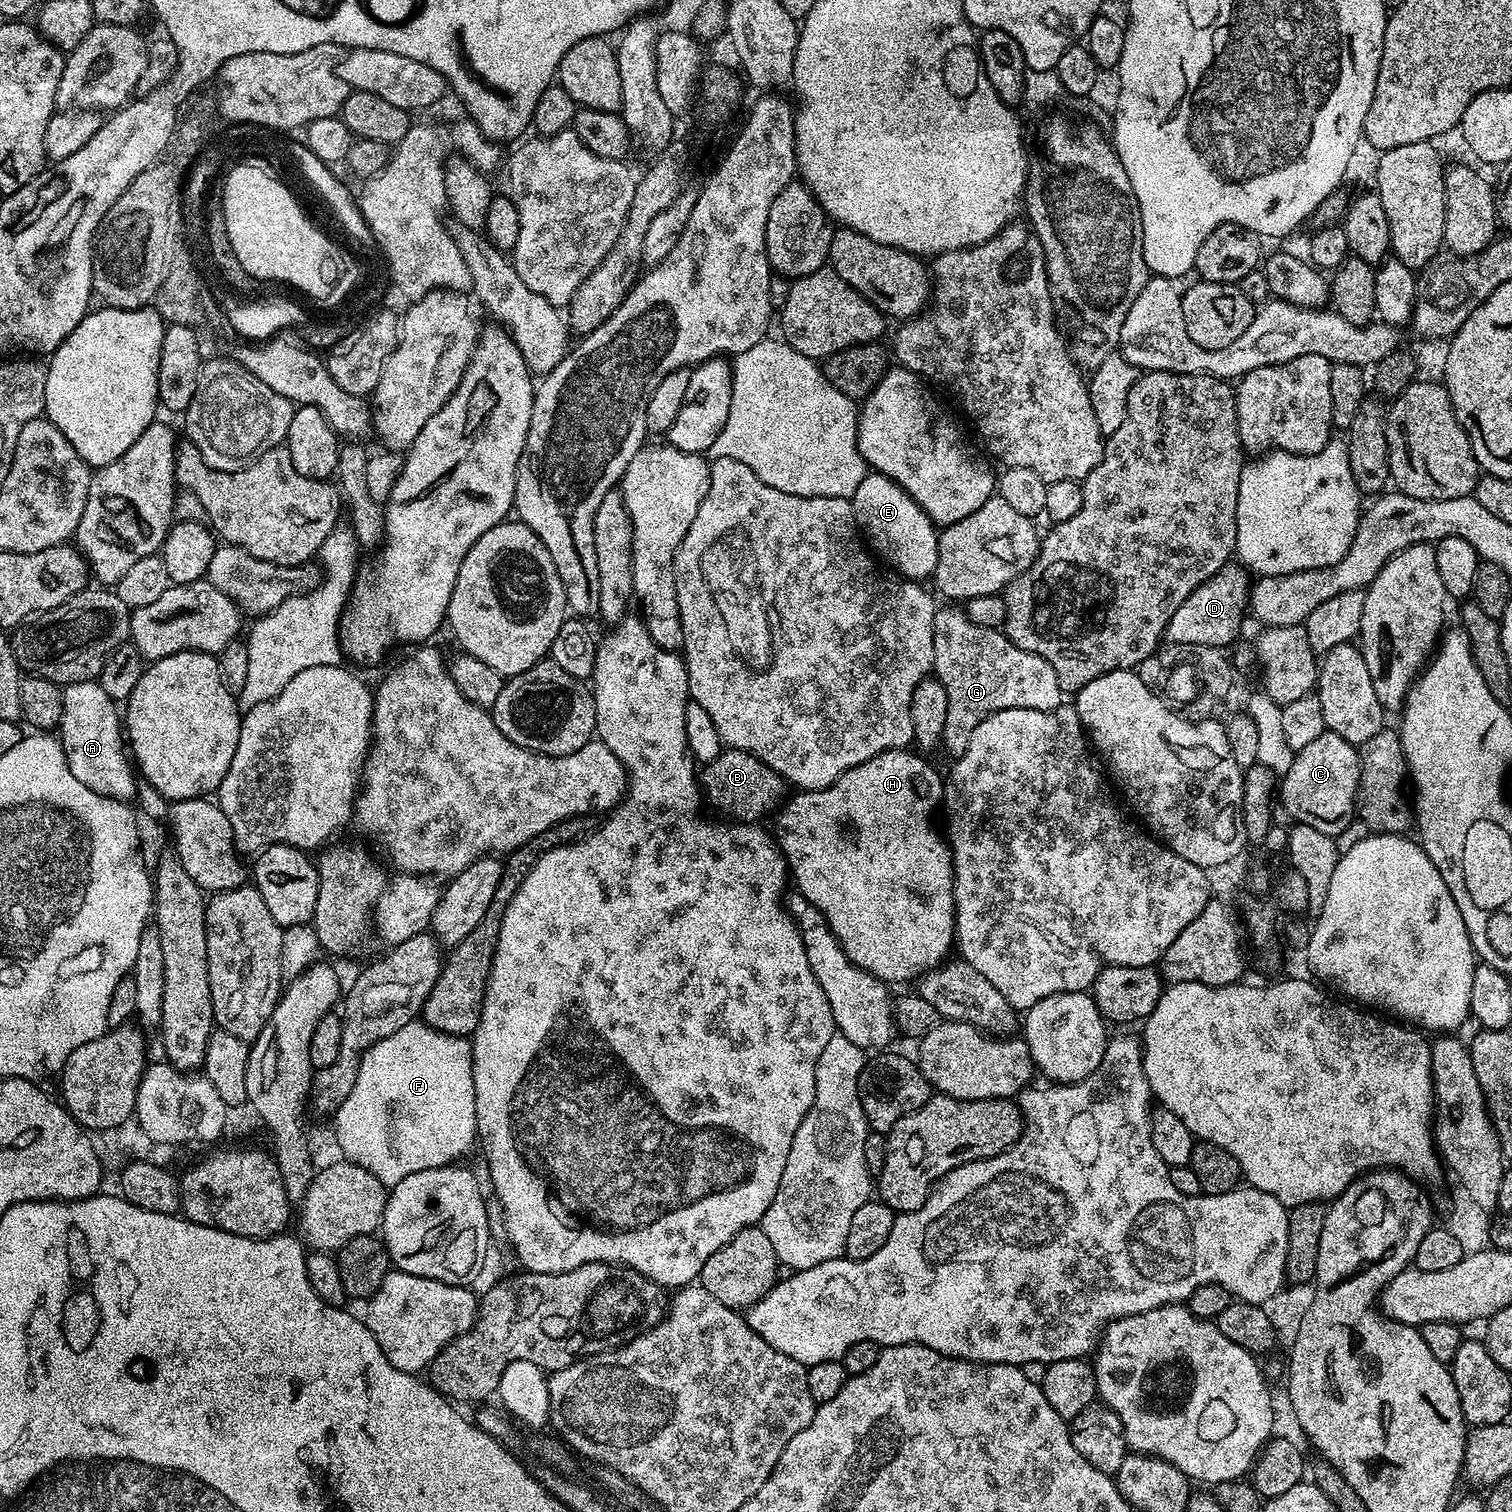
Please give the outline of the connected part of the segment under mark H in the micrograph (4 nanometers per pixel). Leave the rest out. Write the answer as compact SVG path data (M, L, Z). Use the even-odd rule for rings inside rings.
M888 748L879 752L874 758L846 770L828 788L815 790L800 790L792 801L779 809L776 820L776 832L774 839L780 853L788 861L791 879L795 887L803 896L811 902L816 909L826 918L828 928L839 940L842 950L859 968L864 968L870 975L877 976L889 986L900 984L903 980L915 981L933 968L939 968L949 959L954 948L956 934L956 903L954 902L954 878L952 877L952 850L946 843L945 837L940 836L932 829L932 807L941 803L944 795L944 780L923 760L915 756L908 748Z

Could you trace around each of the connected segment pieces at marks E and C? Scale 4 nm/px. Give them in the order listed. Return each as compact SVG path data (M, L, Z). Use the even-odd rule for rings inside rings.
M869 471L868 475L862 478L862 486L854 490L850 499L852 513L856 515L857 525L862 529L871 551L901 577L917 582L924 582L927 576L929 579L937 562L938 528L910 498L910 494L906 494L902 486L898 486L882 473Z
M1325 730L1320 737L1314 738L1304 749L1297 751L1289 772L1282 776L1278 784L1278 800L1284 803L1283 811L1291 816L1293 821L1314 826L1314 830L1322 830L1322 834L1335 837L1350 826L1357 815L1356 791L1360 785L1360 754L1357 745L1346 742L1338 734Z

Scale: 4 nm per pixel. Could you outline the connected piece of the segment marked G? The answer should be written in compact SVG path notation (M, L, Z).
M960 606L941 607L934 618L933 673L947 692L946 726L942 744L953 757L968 748L970 734L979 722L998 710L1033 708L1055 712L1061 707L1062 689L1058 674L1046 658L1016 648L1003 631L969 620Z

